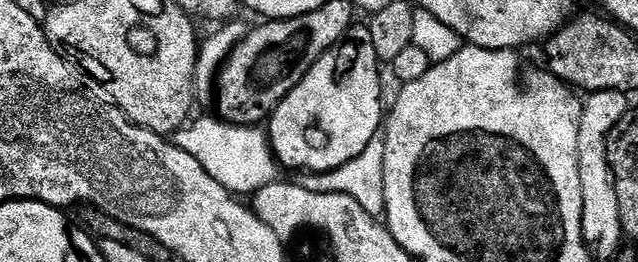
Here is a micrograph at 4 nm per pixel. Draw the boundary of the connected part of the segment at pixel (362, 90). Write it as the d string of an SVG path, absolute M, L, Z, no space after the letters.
M355 24L331 50L324 52L316 64L284 96L284 100L274 109L268 119L268 137L274 150L274 157L279 167L291 166L297 172L323 174L329 170L348 164L348 160L356 160L373 138L379 137L384 126L384 106L382 110L382 70L376 56L376 44L369 25Z

